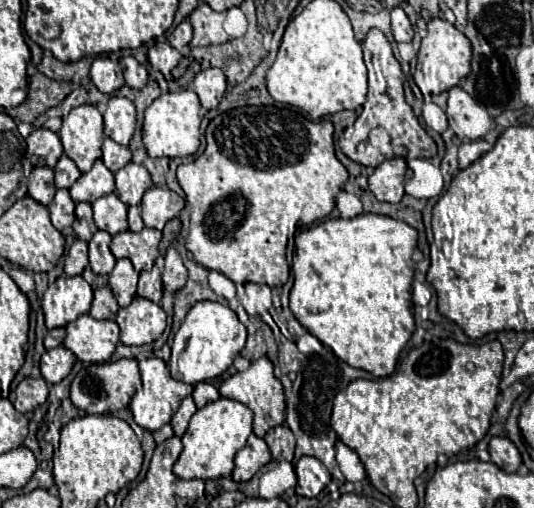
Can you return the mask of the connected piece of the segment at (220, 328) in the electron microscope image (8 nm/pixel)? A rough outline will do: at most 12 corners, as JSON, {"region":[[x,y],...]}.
{"region":[[199,301],[173,339],[171,377],[219,377],[245,347],[227,305]]}

